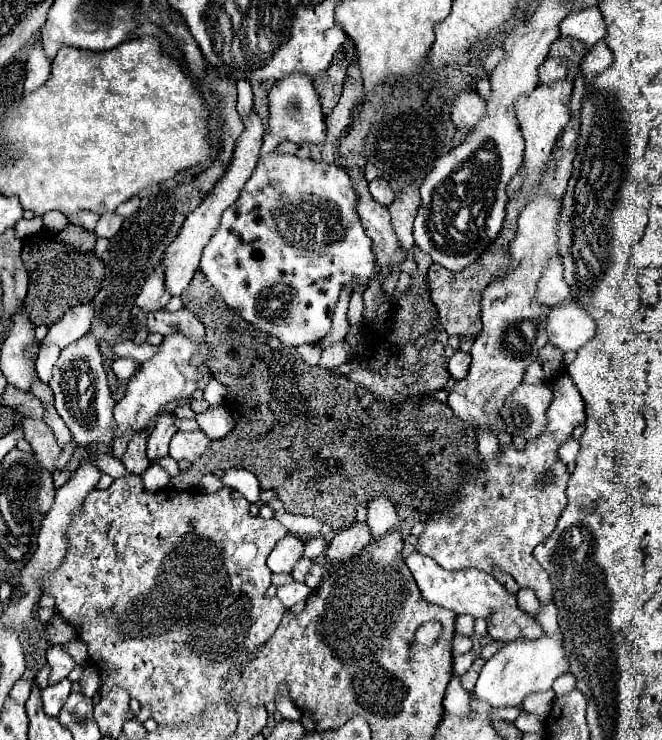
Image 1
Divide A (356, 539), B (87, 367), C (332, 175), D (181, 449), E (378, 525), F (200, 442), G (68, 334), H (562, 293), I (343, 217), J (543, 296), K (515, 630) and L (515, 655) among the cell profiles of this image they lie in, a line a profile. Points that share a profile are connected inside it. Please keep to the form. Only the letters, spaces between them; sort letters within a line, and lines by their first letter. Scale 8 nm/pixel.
A
B
C I
D F
E
G
H J
K
L

